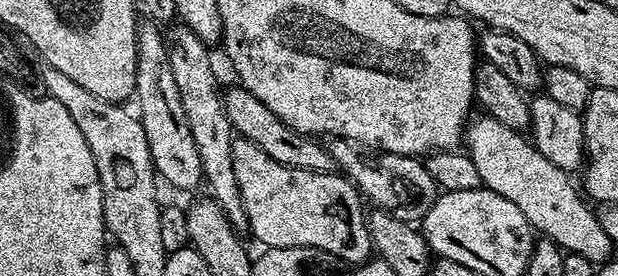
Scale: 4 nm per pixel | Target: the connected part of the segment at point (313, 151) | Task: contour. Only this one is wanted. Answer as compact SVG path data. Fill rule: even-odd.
M234 84L229 91L224 91L223 101L225 103L225 115L228 116L234 131L240 137L251 140L251 144L255 144L263 152L267 152L267 156L279 160L279 164L322 172L329 172L334 169L333 158L317 143L320 141L304 134L298 134L287 124L283 124L283 120L279 120L279 116L275 116L275 112L271 112L271 108L267 108L267 104L263 104L263 100L259 100L244 86Z

